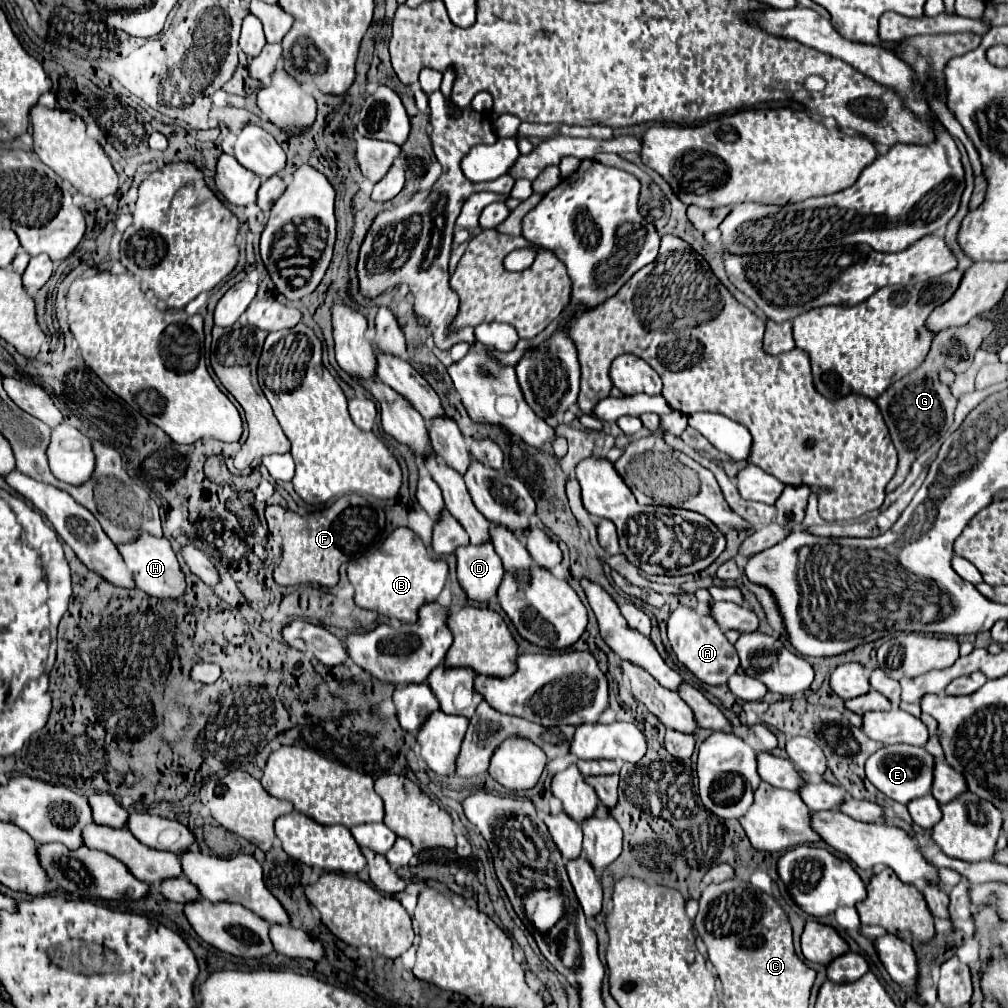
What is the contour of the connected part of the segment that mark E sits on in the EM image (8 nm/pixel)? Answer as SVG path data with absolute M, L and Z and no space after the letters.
M895 744L895 746L883 746L875 754L871 754L869 760L865 762L865 774L867 774L869 782L877 790L881 790L887 798L907 804L913 798L925 796L931 790L933 764L935 764L935 760L925 748Z

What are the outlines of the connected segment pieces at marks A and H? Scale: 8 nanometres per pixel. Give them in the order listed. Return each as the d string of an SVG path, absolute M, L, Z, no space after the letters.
M679 606L671 612L667 622L669 642L677 656L677 660L695 674L701 684L707 686L723 686L727 684L729 676L733 676L739 668L739 658L735 646L725 638L725 632L717 626L713 616L699 616L693 608Z
M141 534L135 542L125 544L125 546L117 546L127 568L135 574L135 582L137 586L155 598L179 598L185 594L187 590L187 582L185 582L185 574L181 572L181 566L177 562L177 556L169 544L167 538L155 538L151 534Z

